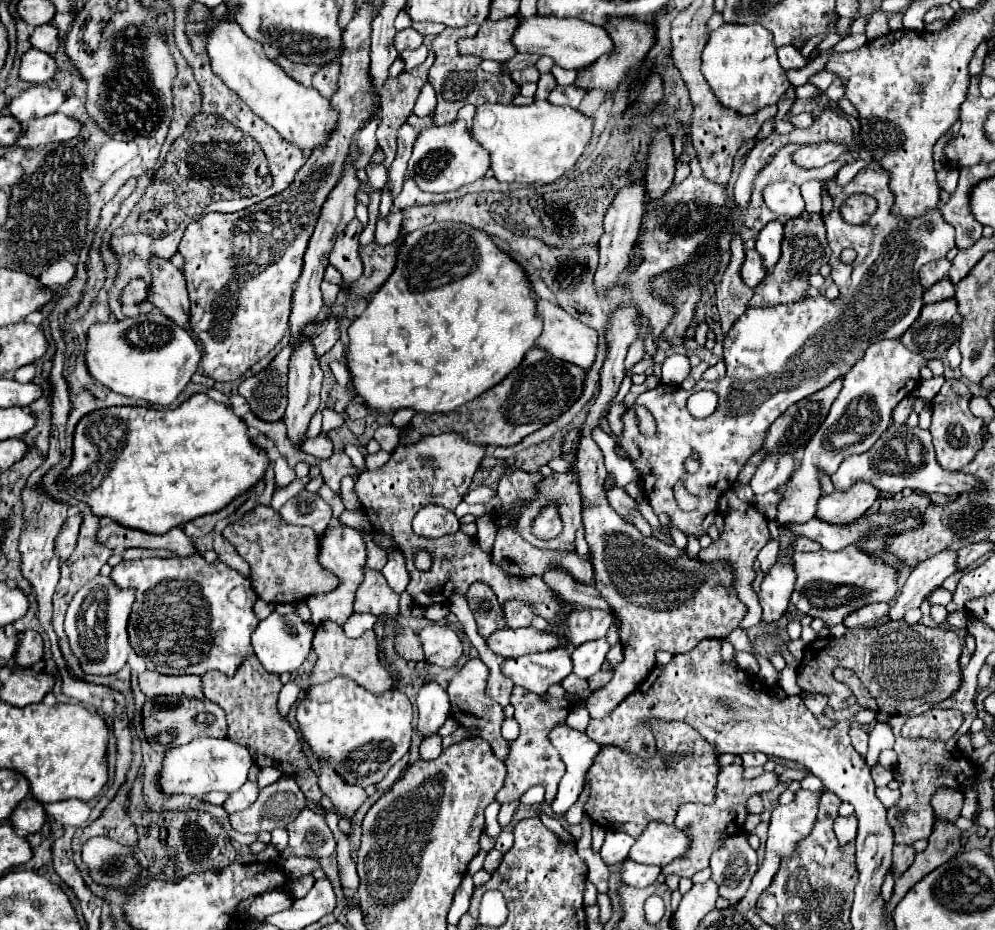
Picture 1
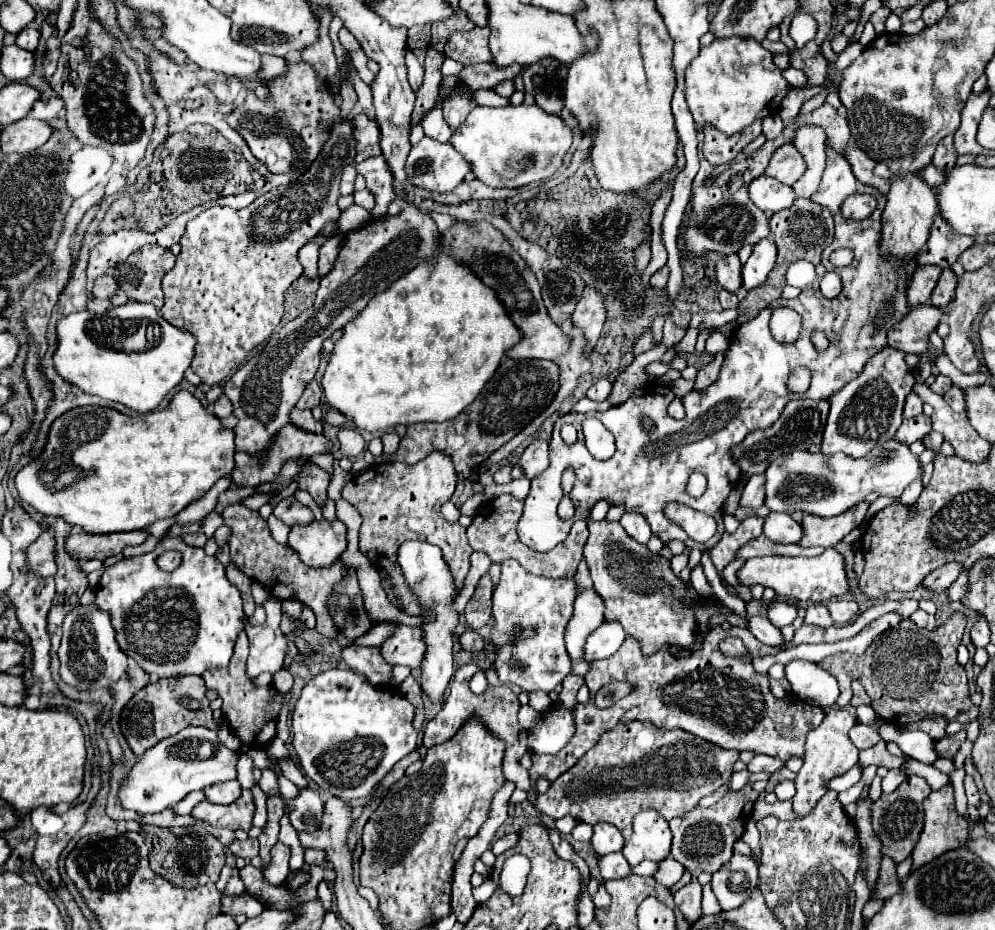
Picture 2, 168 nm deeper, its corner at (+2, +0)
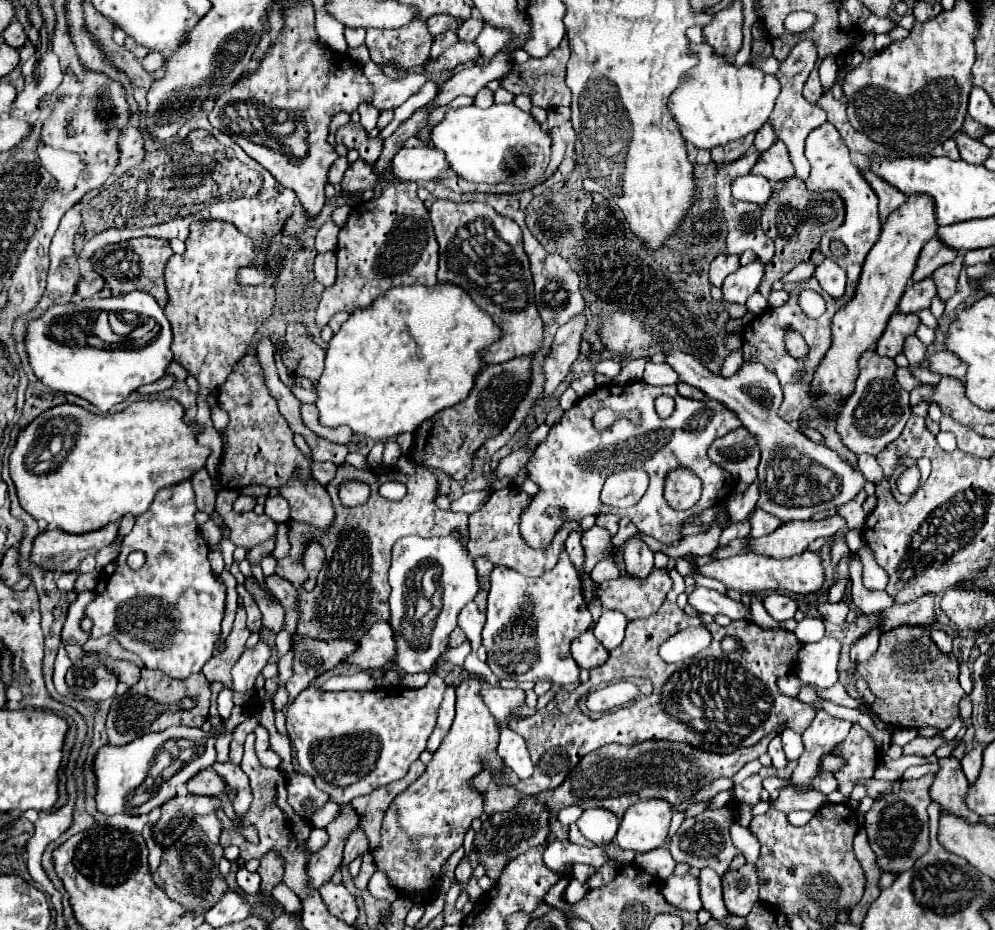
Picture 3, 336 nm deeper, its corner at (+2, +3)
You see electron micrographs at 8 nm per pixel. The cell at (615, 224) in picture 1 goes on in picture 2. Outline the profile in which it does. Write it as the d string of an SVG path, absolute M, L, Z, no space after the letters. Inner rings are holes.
M586 288L572 314L572 324L584 330L586 338L584 356L590 356L592 348L596 346L598 336L604 328L604 320L606 320L606 308L602 306L602 296L598 296L592 288Z

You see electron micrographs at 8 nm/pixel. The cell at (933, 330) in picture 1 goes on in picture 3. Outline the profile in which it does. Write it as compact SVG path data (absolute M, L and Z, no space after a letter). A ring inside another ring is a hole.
M894 313L882 333L882 337L876 343L876 353L878 355L888 355L888 357L896 357L898 353L902 353L904 341L908 335L914 335L916 329L920 325L920 319L916 313Z

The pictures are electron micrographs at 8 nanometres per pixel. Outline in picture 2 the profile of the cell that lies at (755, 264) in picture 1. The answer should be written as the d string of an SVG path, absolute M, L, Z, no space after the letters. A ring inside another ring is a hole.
M728 254L716 264L716 280L722 288L728 292L738 294L740 292L740 278L742 278L742 264L738 260L738 254Z

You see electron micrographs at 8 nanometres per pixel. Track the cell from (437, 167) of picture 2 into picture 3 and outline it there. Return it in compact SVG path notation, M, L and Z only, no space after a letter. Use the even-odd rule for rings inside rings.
M428 145L402 147L392 159L392 171L404 181L432 181L438 179L450 165L444 153Z

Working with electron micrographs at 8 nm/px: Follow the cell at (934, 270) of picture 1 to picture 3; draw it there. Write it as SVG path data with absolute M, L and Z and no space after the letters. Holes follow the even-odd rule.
M926 277L926 281L912 283L910 287L906 287L898 309L900 309L900 313L918 313L918 311L930 307L932 297L936 297L934 279Z

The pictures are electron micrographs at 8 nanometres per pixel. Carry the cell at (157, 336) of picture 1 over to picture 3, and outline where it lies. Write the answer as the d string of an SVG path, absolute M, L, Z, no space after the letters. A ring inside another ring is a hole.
M132 291L124 297L108 297L108 299L86 299L82 303L68 303L68 305L54 305L44 317L32 321L28 325L28 335L26 335L26 351L30 357L30 365L34 375L48 385L54 391L62 393L74 393L78 397L88 399L94 403L102 413L110 411L116 405L122 405L132 391L138 391L142 385L154 383L160 377L168 373L168 367L174 359L172 353L172 329L170 323L162 311L162 307L150 297L148 293L142 291ZM84 309L100 309L100 311L130 311L142 317L148 317L150 329L148 329L148 343L142 343L140 349L116 349L116 351L106 351L106 349L96 349L96 347L68 347L52 337L52 325L58 323L62 317L72 315L76 311Z

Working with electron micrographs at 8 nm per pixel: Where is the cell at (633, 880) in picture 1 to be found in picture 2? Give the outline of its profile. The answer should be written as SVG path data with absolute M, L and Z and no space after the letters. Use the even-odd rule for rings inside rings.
M612 852L612 854L598 856L598 866L600 866L600 876L604 880L626 878L630 874L630 864L622 856L622 852Z

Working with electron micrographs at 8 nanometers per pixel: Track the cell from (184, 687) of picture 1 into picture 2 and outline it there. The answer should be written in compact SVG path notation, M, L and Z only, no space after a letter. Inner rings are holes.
M138 666L128 668L128 680L130 680L130 684L132 684L132 688L134 688L134 690L144 688L144 686L150 682L148 674L146 674L146 672L142 672L142 668L138 668Z

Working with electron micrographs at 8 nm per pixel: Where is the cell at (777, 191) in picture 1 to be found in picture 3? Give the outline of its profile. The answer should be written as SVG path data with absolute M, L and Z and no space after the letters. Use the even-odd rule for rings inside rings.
M748 173L744 177L738 177L732 183L732 195L736 199L758 203L758 205L764 205L770 199L772 189L774 189L774 185L766 177L752 175L752 173Z

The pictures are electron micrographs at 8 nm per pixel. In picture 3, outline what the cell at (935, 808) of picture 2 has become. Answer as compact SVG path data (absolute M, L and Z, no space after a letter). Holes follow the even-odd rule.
M946 757L938 761L940 773L936 775L932 787L930 787L930 799L940 805L940 811L954 813L956 817L966 819L968 823L978 823L978 815L968 809L966 805L966 793L968 793L968 781L962 773L960 761L954 757Z

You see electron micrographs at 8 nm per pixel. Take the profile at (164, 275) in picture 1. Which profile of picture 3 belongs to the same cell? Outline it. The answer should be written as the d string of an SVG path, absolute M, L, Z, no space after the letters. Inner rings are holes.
M138 237L138 239L122 241L116 245L106 245L106 247L98 249L92 257L92 263L94 263L94 269L110 285L112 295L126 295L130 291L144 291L144 293L150 293L160 307L164 307L168 301L168 293L164 287L164 265L170 257L172 257L172 249L166 239Z

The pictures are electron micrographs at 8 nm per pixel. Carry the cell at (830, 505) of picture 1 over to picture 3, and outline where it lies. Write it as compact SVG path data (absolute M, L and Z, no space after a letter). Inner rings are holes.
M830 515L820 521L790 521L766 537L750 539L750 549L768 557L792 557L800 555L818 537L832 537L838 531L848 531L840 515Z

